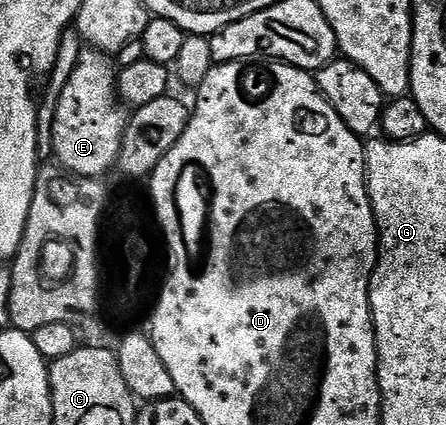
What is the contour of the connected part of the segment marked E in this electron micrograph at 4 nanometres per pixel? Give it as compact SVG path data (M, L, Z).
M83 48L76 71L72 71L68 83L57 96L53 160L69 173L105 178L105 173L118 164L122 136L126 134L128 124L127 110L118 96L118 74L111 54L102 53L99 49Z

